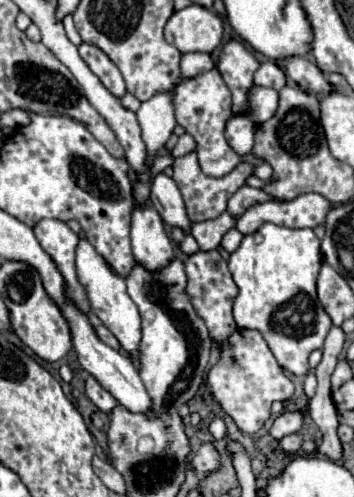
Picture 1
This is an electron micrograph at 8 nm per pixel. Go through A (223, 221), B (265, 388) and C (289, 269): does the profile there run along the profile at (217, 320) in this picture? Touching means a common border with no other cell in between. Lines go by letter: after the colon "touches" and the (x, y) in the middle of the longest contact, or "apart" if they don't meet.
A: touches (209, 251)
B: touches (228, 337)
C: touches (237, 292)

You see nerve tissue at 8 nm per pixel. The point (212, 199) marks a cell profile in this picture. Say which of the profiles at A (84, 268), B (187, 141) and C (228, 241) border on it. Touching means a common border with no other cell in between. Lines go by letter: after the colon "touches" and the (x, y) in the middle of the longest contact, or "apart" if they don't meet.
A: apart
B: touches (185, 154)
C: apart

